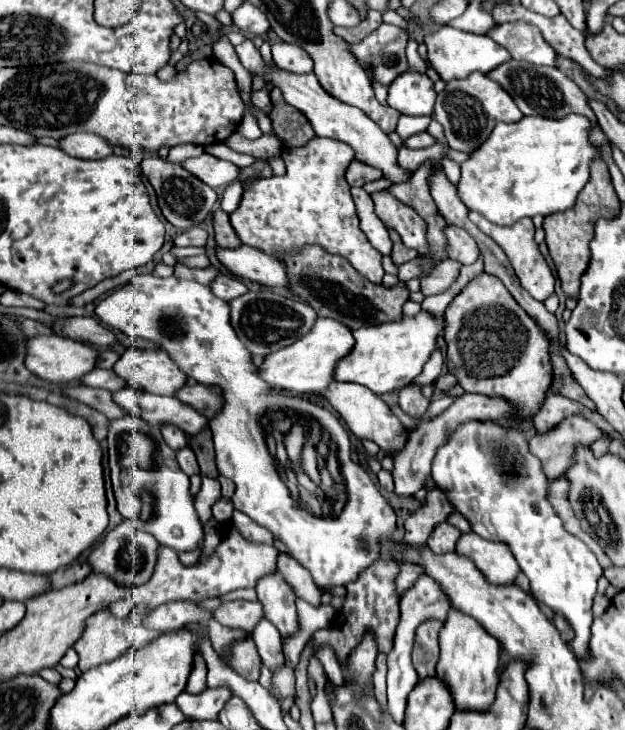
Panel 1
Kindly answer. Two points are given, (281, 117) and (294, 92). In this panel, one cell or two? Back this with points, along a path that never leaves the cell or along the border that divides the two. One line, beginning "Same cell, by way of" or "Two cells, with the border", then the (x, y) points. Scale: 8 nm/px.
Two cells, with the border (275, 88), (282, 90), (286, 103), (296, 107), (296, 109), (299, 109), (306, 115), (317, 136)

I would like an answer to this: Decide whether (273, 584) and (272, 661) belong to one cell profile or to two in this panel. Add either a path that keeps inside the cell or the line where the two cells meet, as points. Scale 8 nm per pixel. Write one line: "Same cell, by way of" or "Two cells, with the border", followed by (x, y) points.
Two cells, with the border (263, 618), (266, 618), (270, 623), (273, 623), (273, 626), (276, 627), (276, 629), (280, 632), (280, 637), (283, 640)

